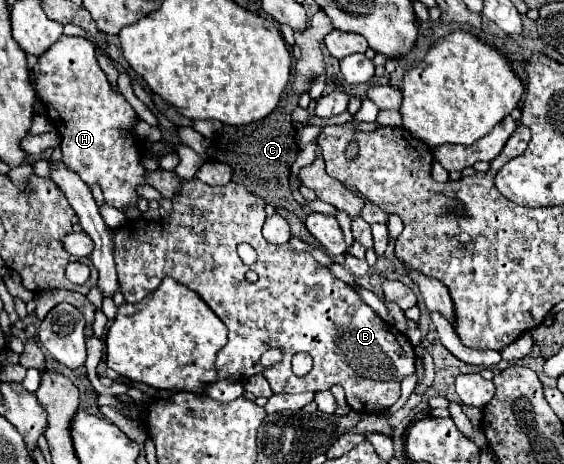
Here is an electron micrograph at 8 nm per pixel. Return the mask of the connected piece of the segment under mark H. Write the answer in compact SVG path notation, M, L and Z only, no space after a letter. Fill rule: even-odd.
M60 36L60 40L50 46L46 54L42 54L34 66L34 82L36 92L40 100L46 106L46 114L56 126L60 134L60 150L64 154L64 164L78 172L78 176L88 184L100 184L104 192L104 200L108 206L114 206L118 210L136 208L140 196L136 192L138 186L146 186L148 170L140 162L140 138L134 134L134 128L138 126L140 118L134 112L134 108L128 104L128 100L110 84L106 72L100 68L94 46L80 36Z

